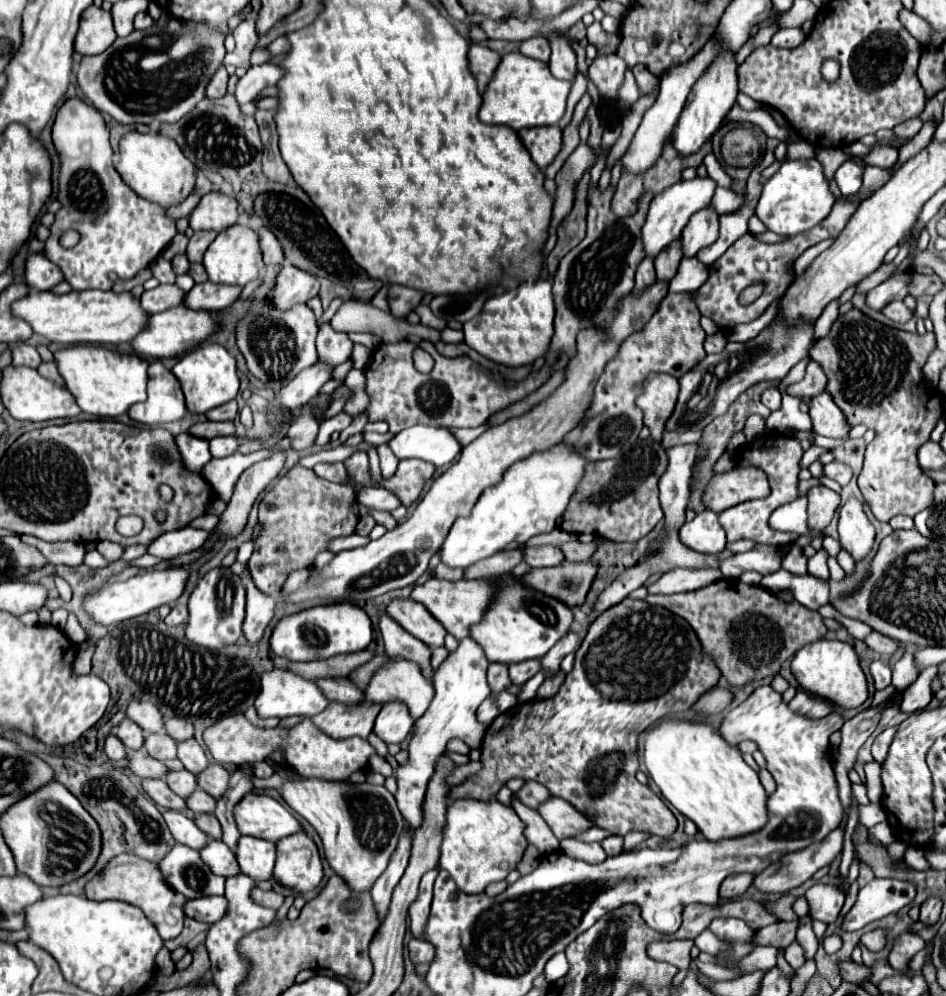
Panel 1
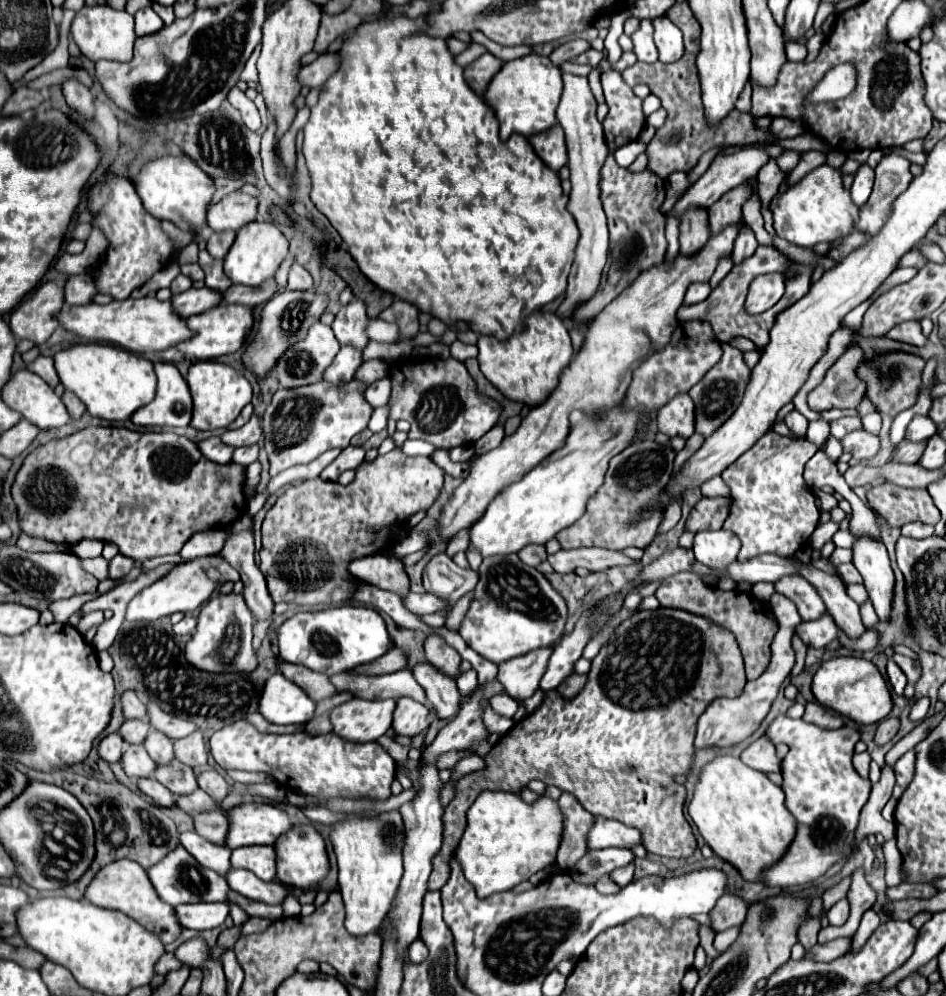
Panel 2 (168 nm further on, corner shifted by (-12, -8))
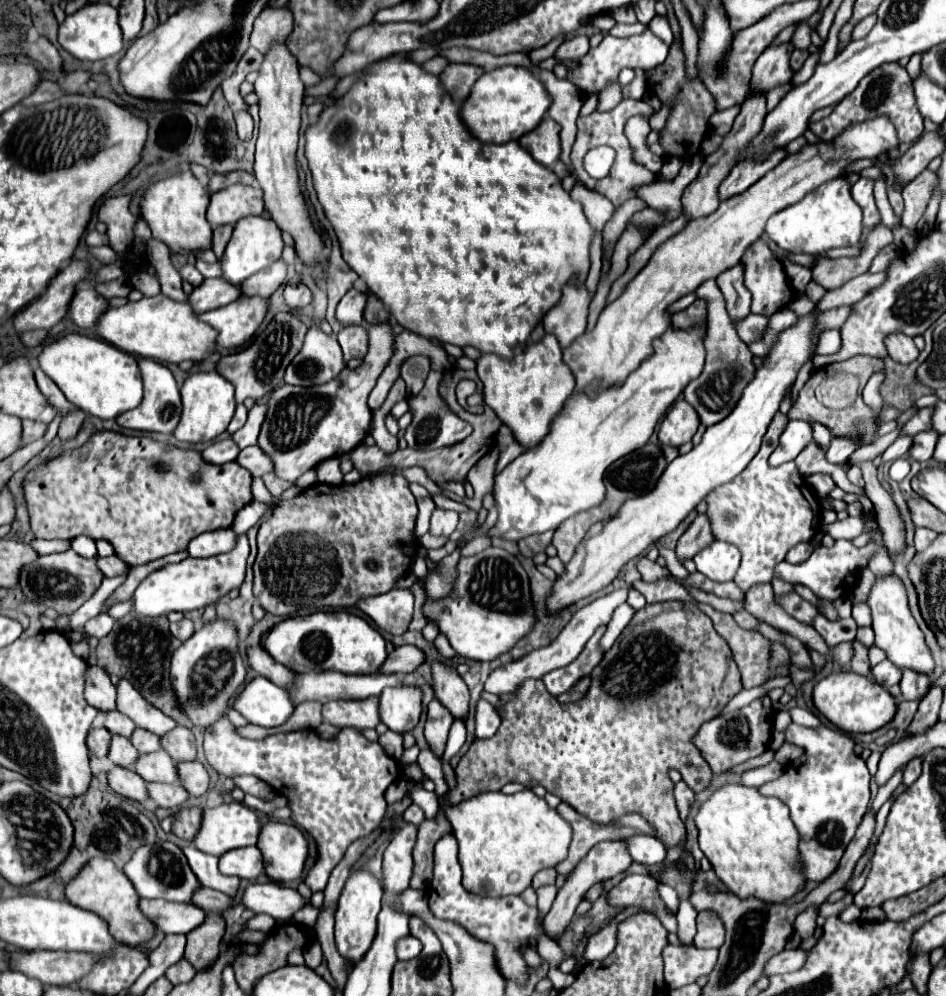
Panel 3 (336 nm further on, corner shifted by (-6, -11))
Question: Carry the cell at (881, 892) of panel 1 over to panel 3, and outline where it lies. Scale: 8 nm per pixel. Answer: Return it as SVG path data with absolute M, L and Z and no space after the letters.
M796 948L796 950L784 950L780 954L776 954L770 962L768 968L764 970L764 976L772 976L772 974L786 974L786 972L796 972L800 970L808 960L808 950Z

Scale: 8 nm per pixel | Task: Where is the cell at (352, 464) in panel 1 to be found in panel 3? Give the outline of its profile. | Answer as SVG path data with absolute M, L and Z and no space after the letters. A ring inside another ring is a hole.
M380 472L374 476L366 476L360 478L356 484L340 484L340 486L330 486L330 484L316 484L306 488L304 492L300 492L298 496L294 496L292 500L278 500L272 508L272 514L260 524L258 528L258 556L254 562L254 596L258 598L258 602L262 604L262 608L270 614L278 614L278 616L292 616L298 610L322 610L322 608L350 608L356 606L358 600L368 598L368 596L380 596L386 594L388 590L392 590L394 582L398 580L398 576L408 572L408 546L410 546L410 562L414 560L412 556L416 554L416 544L414 544L414 522L416 522L416 500L408 488L408 480L398 474L398 472ZM374 562L376 568L370 568L368 564Z

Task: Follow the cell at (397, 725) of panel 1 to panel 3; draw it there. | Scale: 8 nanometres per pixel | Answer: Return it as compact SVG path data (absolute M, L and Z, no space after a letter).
M412 686L386 688L380 694L380 718L398 734L412 732L422 714L422 692Z

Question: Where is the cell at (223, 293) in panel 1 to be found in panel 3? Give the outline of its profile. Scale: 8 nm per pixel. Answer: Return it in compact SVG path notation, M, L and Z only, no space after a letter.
M278 260L278 264L272 264L272 268L266 268L264 272L258 272L244 280L240 284L242 296L260 296L260 298L270 298L272 292L284 284L286 280L286 264Z

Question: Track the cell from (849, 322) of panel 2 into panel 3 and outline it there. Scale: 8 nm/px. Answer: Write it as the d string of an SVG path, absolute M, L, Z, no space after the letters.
M834 328L834 330L824 330L820 334L820 340L818 340L818 348L816 348L816 354L834 354L840 350L840 330Z

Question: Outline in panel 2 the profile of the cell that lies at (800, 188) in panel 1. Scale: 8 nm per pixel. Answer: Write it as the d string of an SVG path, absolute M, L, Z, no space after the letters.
M820 165L780 197L778 209L774 209L774 229L788 243L814 247L816 243L832 243L850 235L858 221L858 211L858 205L850 199L850 191L842 185L842 173L830 165Z

